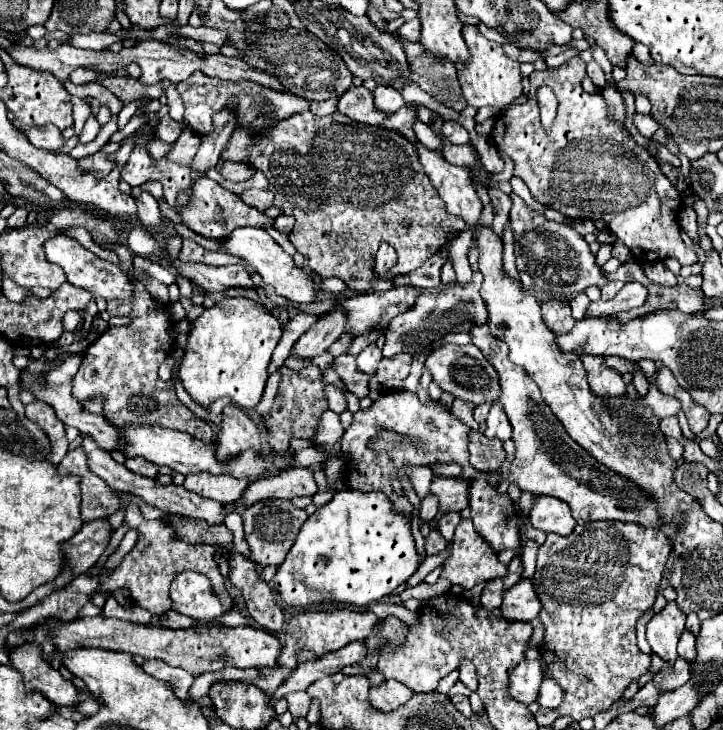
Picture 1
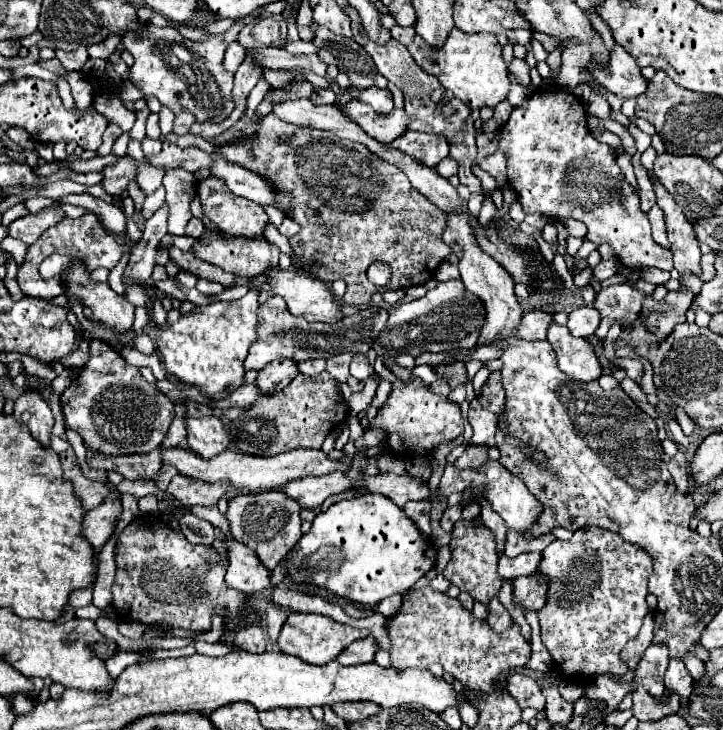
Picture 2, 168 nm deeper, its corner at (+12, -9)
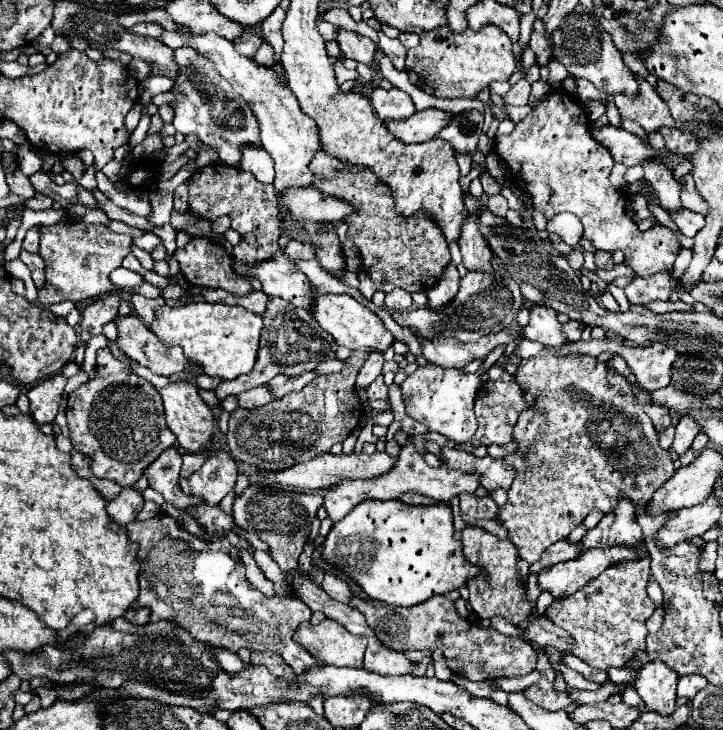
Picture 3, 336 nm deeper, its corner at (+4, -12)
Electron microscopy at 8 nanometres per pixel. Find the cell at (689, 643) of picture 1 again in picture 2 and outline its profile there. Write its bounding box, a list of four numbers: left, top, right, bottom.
[666,659,692,699]

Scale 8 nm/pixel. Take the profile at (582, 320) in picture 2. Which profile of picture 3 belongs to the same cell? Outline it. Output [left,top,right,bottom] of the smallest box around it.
[564,320,582,342]

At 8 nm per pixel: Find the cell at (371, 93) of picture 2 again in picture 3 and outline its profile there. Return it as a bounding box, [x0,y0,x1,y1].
[370,88,416,122]

